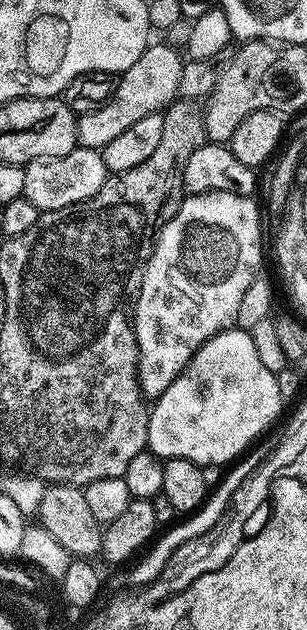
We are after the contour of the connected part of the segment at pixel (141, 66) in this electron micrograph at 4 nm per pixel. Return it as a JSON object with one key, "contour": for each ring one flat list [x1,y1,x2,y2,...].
{"contour":[[167,44,150,46,145,50,146,47,121,71,122,79,117,79,114,92,104,105,87,114,77,115,78,146,81,149,100,152,111,140,116,140,116,136,128,132,132,124,144,120,144,116,165,111,179,97,183,55]]}

